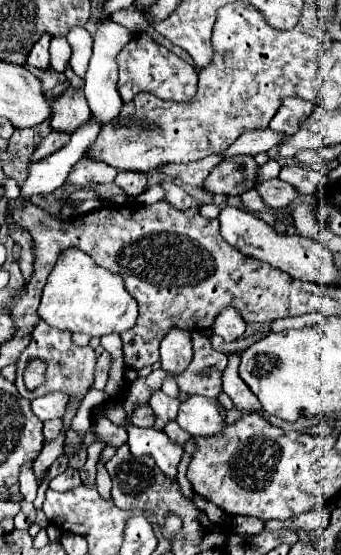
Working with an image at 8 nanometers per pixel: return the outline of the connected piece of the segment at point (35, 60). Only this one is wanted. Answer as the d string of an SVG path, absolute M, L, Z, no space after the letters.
M43 36L31 50L29 58L27 58L27 64L33 66L33 68L39 68L39 70L49 70L51 64L49 64L49 42L51 38Z

